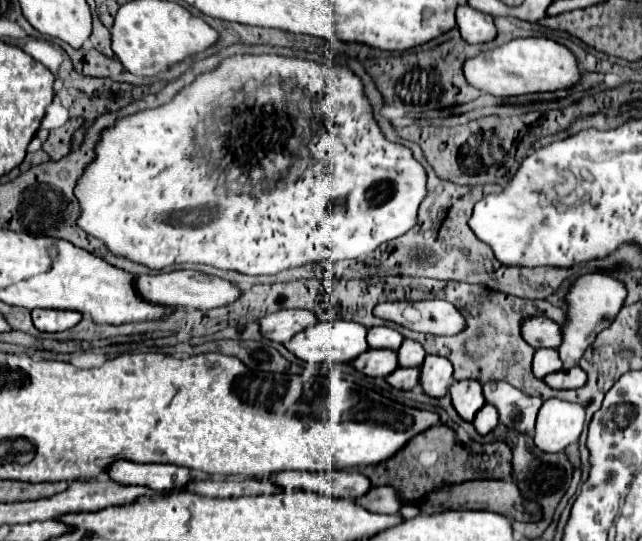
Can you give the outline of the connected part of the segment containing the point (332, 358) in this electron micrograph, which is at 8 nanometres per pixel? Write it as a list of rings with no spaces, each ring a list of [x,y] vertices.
[[[334,320],[334,322],[318,322],[302,332],[298,332],[292,340],[288,340],[284,346],[300,360],[320,364],[320,362],[352,362],[358,358],[362,352],[368,350],[366,342],[366,328],[356,322],[346,322],[346,320]]]

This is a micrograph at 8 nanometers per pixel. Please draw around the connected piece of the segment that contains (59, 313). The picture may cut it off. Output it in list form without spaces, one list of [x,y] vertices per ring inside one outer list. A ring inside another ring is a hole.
[[[32,310],[34,326],[40,332],[64,332],[80,322],[82,314],[74,310]]]

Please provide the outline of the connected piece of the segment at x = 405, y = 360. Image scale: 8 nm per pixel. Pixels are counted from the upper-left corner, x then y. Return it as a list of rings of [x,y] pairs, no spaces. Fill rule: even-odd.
[[[404,340],[398,350],[398,366],[400,368],[418,368],[424,360],[424,348],[414,340]]]

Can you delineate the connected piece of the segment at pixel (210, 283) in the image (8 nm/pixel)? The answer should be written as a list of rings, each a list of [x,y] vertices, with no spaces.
[[[174,270],[166,274],[156,274],[156,276],[140,274],[140,276],[134,276],[134,290],[138,292],[142,300],[150,304],[164,304],[170,308],[200,308],[200,310],[210,310],[210,308],[232,304],[240,296],[240,290],[228,280],[202,274],[196,270]]]

